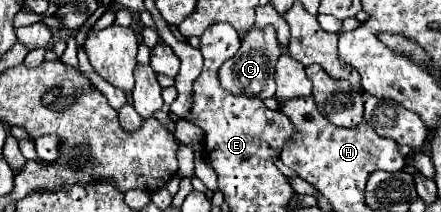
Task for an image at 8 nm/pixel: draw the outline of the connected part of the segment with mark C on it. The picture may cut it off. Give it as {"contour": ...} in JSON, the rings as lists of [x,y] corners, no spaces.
{"contour":[[[264,28],[264,30],[248,30],[246,36],[242,38],[240,50],[220,66],[218,80],[224,84],[224,90],[232,94],[244,94],[244,96],[256,96],[260,100],[266,100],[274,96],[276,84],[274,84],[274,64],[280,58],[280,46],[276,42],[276,32],[274,28]]]}

